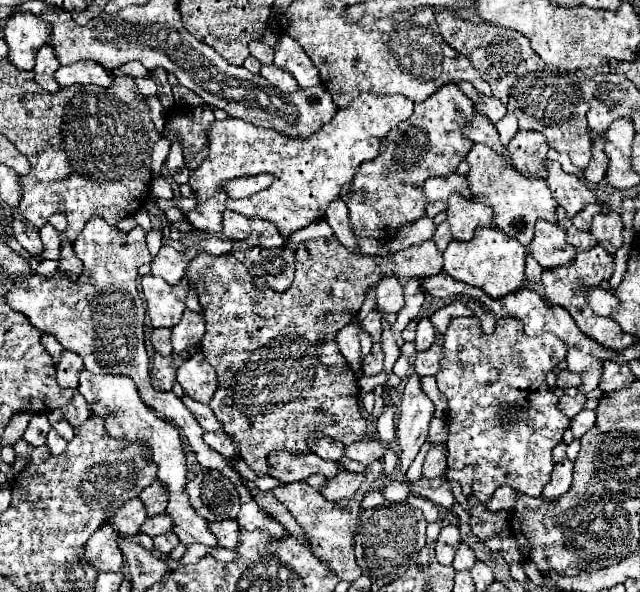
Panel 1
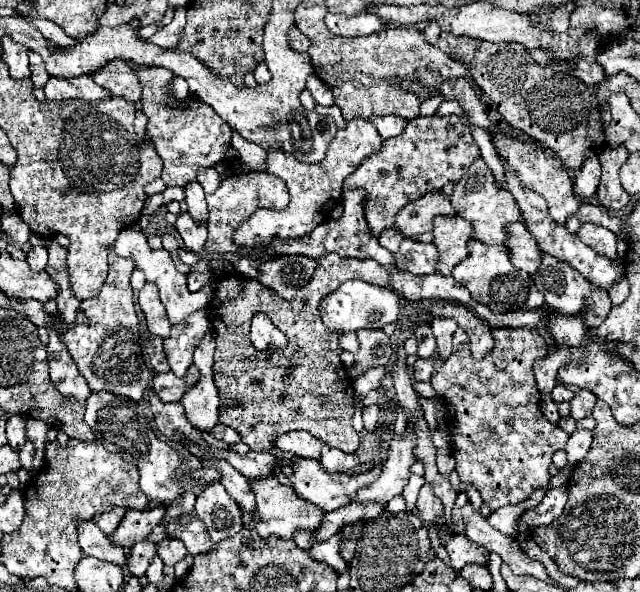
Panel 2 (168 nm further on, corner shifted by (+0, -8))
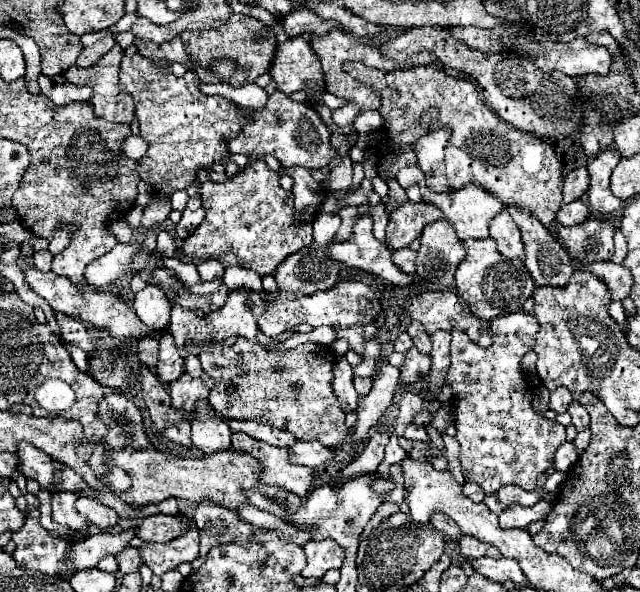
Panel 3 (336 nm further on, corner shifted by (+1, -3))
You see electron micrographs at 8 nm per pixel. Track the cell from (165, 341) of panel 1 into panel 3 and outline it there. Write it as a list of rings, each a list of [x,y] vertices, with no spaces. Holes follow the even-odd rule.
[[[141,339],[139,341],[139,353],[141,353],[141,361],[149,369],[155,369],[155,365],[157,365],[157,345],[147,345],[147,339]]]

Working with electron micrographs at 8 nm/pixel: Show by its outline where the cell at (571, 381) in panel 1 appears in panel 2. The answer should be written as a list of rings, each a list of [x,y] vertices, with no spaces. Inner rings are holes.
[[[556,384],[556,388],[552,390],[552,400],[556,402],[556,404],[560,404],[560,402],[570,402],[572,398],[574,398],[574,394],[576,394],[576,390],[574,388],[570,388],[570,386],[564,386],[564,384]]]

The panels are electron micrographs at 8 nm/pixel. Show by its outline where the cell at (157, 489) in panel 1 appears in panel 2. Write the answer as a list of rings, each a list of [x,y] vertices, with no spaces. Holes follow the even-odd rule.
[[[164,508],[126,510],[124,520],[116,528],[116,532],[112,532],[108,538],[128,550],[132,548],[132,544],[144,540],[154,530],[154,526],[164,518],[164,514],[166,514]]]

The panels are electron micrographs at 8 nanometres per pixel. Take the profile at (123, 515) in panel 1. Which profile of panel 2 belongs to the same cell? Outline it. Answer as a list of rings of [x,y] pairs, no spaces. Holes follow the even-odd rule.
[[[112,508],[110,512],[96,514],[92,520],[98,524],[98,528],[100,528],[104,534],[112,534],[112,532],[118,528],[118,524],[120,524],[124,512],[126,512],[124,508]]]

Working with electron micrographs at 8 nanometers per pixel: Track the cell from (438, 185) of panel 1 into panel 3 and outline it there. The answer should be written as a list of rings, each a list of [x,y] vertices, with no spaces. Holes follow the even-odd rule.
[[[405,201],[401,207],[389,213],[387,225],[387,245],[389,249],[407,247],[417,239],[425,225],[443,219],[443,211],[431,203],[413,203]]]

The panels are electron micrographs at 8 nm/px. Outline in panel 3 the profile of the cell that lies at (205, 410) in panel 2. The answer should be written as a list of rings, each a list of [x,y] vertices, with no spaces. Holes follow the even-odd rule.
[[[207,399],[195,401],[195,419],[191,421],[191,441],[203,453],[225,451],[231,447],[231,429],[219,419]]]

